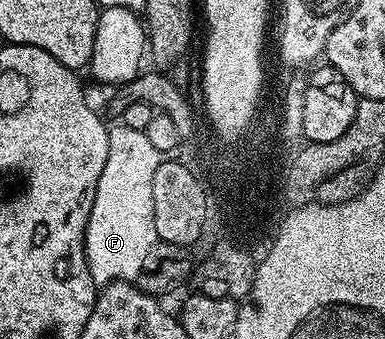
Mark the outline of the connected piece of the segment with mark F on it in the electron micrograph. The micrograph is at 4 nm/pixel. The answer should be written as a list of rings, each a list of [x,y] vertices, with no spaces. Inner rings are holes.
[[[118,122],[116,126],[109,127],[107,165],[103,165],[103,177],[99,177],[99,185],[95,193],[95,205],[91,205],[91,217],[87,221],[87,229],[85,230],[85,256],[89,262],[89,272],[93,280],[97,282],[98,288],[101,289],[118,281],[136,280],[138,273],[143,269],[143,261],[147,261],[147,253],[151,253],[151,249],[159,242],[155,233],[155,213],[151,209],[151,184],[155,178],[155,169],[159,169],[159,165],[163,162],[163,152],[155,149],[155,145],[151,145],[151,141],[145,136],[144,131],[127,129],[127,125],[123,122]]]

